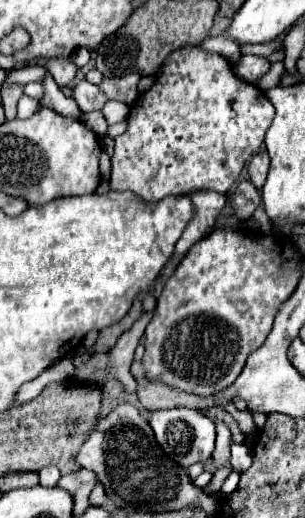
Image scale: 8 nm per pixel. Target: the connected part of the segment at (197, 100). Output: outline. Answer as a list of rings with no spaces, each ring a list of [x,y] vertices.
[[[184,47],[174,51],[166,61],[164,61],[164,71],[162,75],[156,79],[156,83],[142,93],[136,103],[130,109],[128,115],[128,129],[114,139],[116,147],[114,147],[114,155],[112,155],[112,175],[110,175],[110,189],[112,191],[134,191],[138,197],[146,199],[146,201],[160,201],[162,197],[168,195],[190,195],[196,191],[216,191],[216,193],[228,193],[232,189],[232,185],[236,183],[240,171],[244,169],[246,161],[260,149],[260,145],[264,143],[264,135],[268,131],[268,127],[272,125],[274,119],[274,105],[266,99],[264,91],[258,89],[252,83],[242,81],[240,77],[236,77],[236,73],[232,71],[232,67],[226,63],[226,59],[222,55],[212,55],[202,51],[200,47]]]

